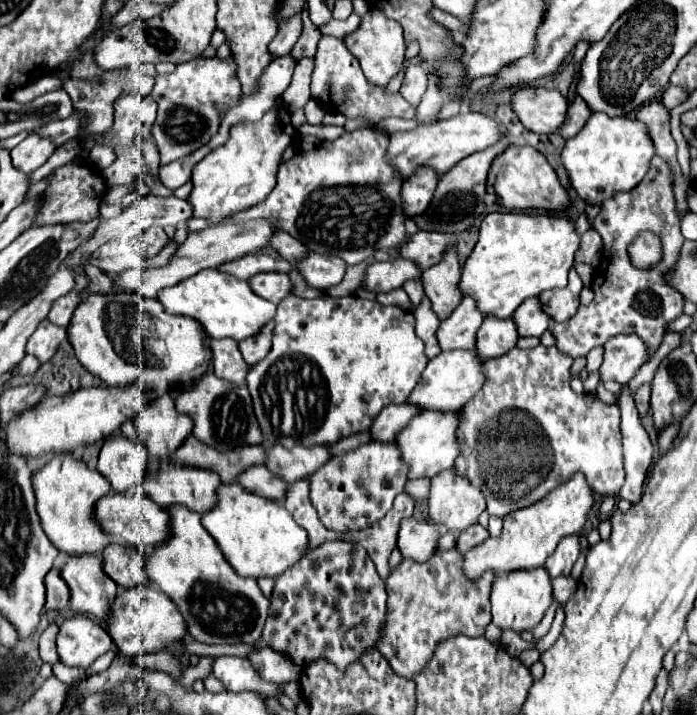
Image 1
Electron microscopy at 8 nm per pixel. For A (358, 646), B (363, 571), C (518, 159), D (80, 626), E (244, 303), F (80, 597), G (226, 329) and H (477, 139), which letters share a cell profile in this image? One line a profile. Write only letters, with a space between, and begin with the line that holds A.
A B
C
D
E G
F
H

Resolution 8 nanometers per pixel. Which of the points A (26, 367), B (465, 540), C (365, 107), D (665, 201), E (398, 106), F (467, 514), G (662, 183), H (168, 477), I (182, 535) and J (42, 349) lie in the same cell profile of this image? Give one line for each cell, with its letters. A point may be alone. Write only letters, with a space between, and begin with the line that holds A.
A
B
C E
D G
F
H
I
J

